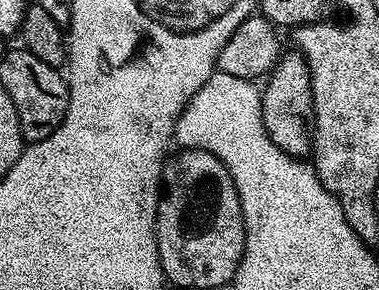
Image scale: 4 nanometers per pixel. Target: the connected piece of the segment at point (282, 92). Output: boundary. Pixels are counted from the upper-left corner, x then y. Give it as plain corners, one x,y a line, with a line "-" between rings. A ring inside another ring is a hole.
296,49
283,52
277,58
272,72
267,76
268,83
261,90
263,125
271,141
286,154
300,159
312,150
315,138
315,117
313,115
312,80
309,65
303,53

